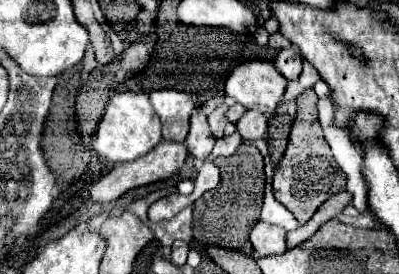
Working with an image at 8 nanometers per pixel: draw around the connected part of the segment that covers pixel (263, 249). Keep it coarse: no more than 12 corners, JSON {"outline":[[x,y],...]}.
{"outline":[[257,222],[251,230],[255,256],[287,250],[285,230]]}

